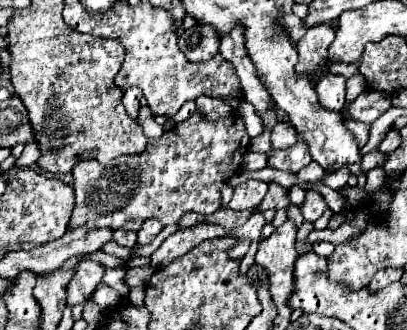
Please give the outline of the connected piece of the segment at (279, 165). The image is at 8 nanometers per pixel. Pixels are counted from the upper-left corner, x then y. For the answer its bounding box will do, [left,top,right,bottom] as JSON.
[268,139,312,173]

